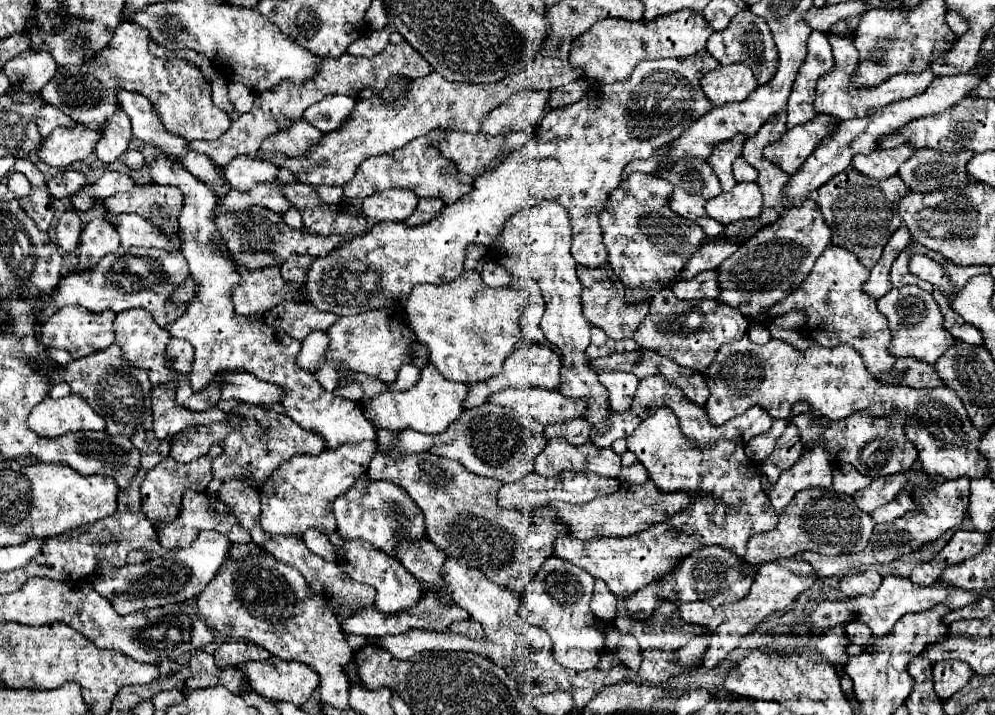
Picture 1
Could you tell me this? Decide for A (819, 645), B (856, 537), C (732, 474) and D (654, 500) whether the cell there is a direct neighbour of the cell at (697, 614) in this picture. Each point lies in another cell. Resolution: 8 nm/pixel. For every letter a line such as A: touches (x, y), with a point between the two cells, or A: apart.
A: apart
B: touches (778, 559)
C: touches (757, 574)
D: apart

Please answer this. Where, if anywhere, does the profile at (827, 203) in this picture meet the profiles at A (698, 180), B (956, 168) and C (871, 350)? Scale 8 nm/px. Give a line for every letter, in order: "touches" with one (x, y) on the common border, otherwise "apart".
A: apart
B: touches (902, 181)
C: touches (852, 254)

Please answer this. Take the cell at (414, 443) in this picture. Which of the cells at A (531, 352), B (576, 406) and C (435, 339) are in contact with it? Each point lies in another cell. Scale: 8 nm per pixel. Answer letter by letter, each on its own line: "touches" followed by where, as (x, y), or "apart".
A: touches (474, 406)
B: touches (500, 406)
C: apart

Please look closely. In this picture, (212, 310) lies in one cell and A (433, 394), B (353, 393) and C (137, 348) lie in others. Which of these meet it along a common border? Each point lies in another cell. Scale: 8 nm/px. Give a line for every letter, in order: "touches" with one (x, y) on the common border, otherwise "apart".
A: touches (367, 418)
B: touches (346, 398)
C: touches (168, 332)

